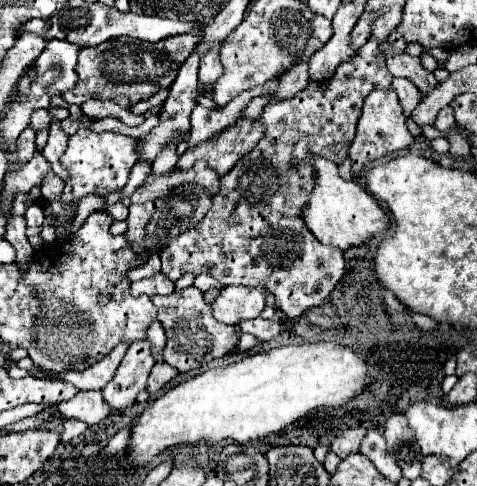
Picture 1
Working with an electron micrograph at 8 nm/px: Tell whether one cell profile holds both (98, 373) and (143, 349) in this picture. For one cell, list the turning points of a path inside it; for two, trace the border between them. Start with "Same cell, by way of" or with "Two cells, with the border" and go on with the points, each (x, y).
Two cells, with the border (101, 391), (115, 375), (116, 369), (125, 357), (128, 345)

